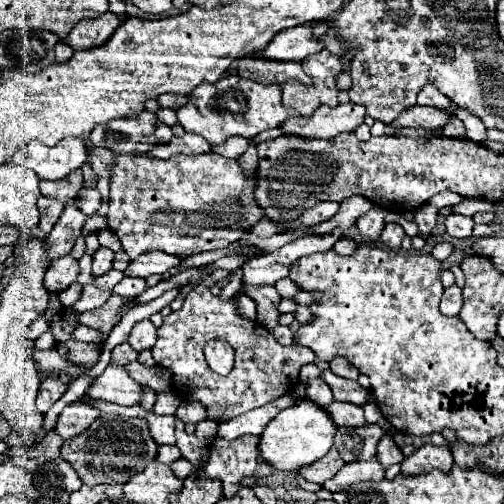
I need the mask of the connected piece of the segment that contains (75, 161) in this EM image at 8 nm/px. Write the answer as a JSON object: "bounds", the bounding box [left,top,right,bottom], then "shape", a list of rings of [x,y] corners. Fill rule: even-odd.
{"bounds":[13,137,87,179],"shape":[[[65,137],[55,147],[33,141],[19,149],[13,157],[15,163],[31,167],[39,179],[63,179],[87,161],[87,145],[79,137]]]}

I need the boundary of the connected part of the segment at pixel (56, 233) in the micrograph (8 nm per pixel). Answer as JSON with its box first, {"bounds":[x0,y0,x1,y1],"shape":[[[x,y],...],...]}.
{"bounds":[45,199,85,265],"shape":[[[77,199],[67,203],[59,223],[53,227],[53,231],[45,239],[47,257],[49,257],[47,265],[51,265],[59,257],[69,255],[69,251],[75,245],[75,239],[81,235],[81,229],[85,225],[85,215],[79,215],[79,211],[75,211],[75,203],[77,203]]]}

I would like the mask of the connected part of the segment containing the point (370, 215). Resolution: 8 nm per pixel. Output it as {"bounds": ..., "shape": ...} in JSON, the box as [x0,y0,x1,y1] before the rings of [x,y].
{"bounds":[357,205,385,241],"shape":[[[375,205],[371,211],[367,211],[359,221],[357,221],[357,229],[361,231],[361,235],[369,241],[377,241],[383,227],[385,227],[385,209]]]}

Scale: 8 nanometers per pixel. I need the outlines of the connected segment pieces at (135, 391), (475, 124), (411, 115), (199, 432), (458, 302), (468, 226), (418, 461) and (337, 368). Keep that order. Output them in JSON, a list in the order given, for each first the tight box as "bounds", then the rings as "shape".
[{"bounds":[83,365,141,405],"shape":[[[107,365],[107,369],[85,391],[83,401],[139,405],[139,397],[141,397],[141,385],[137,385],[123,367]]]},{"bounds":[455,109,487,143],"shape":[[[457,109],[455,115],[465,123],[465,127],[467,127],[467,139],[477,141],[477,143],[483,143],[487,139],[487,129],[485,129],[485,125],[483,125],[483,121],[479,117],[475,117],[467,109]]]},{"bounds":[391,107,451,131],"shape":[[[409,107],[407,111],[403,111],[393,123],[391,127],[401,129],[401,127],[413,127],[413,129],[425,129],[425,131],[435,131],[439,127],[445,127],[445,123],[449,123],[451,115],[447,111],[435,109],[435,107]]]},{"bounds":[195,421,217,439],"shape":[[[199,421],[197,423],[197,429],[195,429],[195,435],[199,439],[211,439],[217,435],[217,423],[211,423],[211,421]]]},{"bounds":[439,285,463,315],"shape":[[[457,285],[445,289],[445,293],[443,293],[443,297],[441,297],[441,305],[439,305],[441,313],[443,313],[443,315],[457,315],[459,309],[461,309],[461,305],[463,305],[461,289],[459,289]]]},{"bounds":[445,213,473,239],"shape":[[[451,213],[445,217],[445,227],[447,227],[447,233],[451,237],[457,237],[457,239],[467,239],[471,237],[471,229],[473,229],[473,219],[471,217],[465,217],[465,215],[459,215],[459,213]]]},{"bounds":[401,445,453,475],"shape":[[[425,445],[417,449],[411,457],[405,457],[401,463],[401,471],[407,475],[417,475],[417,473],[429,473],[431,469],[439,471],[451,471],[453,467],[453,455],[449,447],[435,447],[435,445]]]},{"bounds":[331,357,359,379],"shape":[[[335,357],[331,361],[331,371],[335,375],[339,375],[339,377],[345,377],[345,379],[357,379],[359,377],[359,371],[347,359],[343,359],[343,357]]]}]

